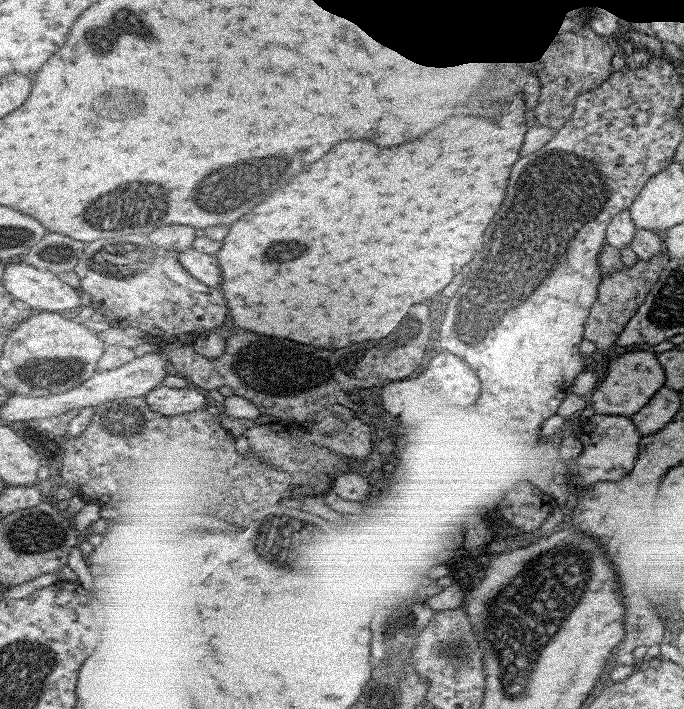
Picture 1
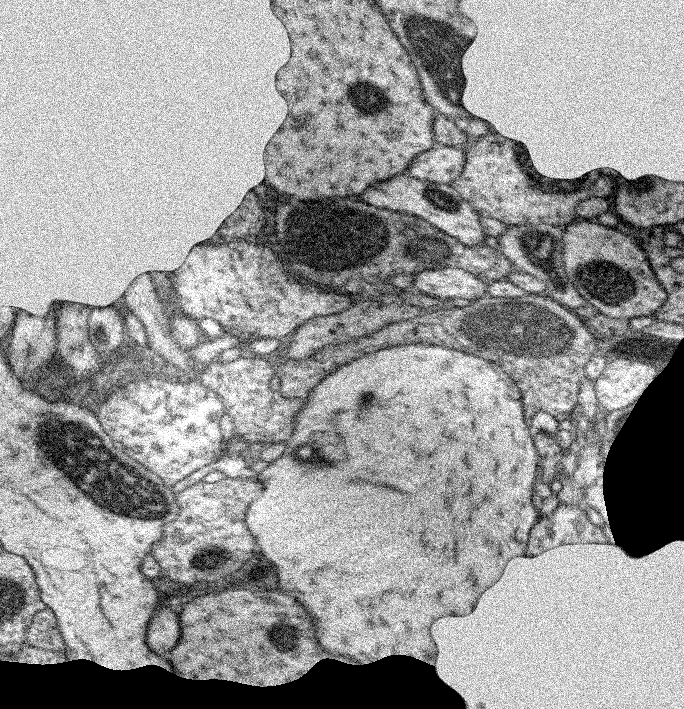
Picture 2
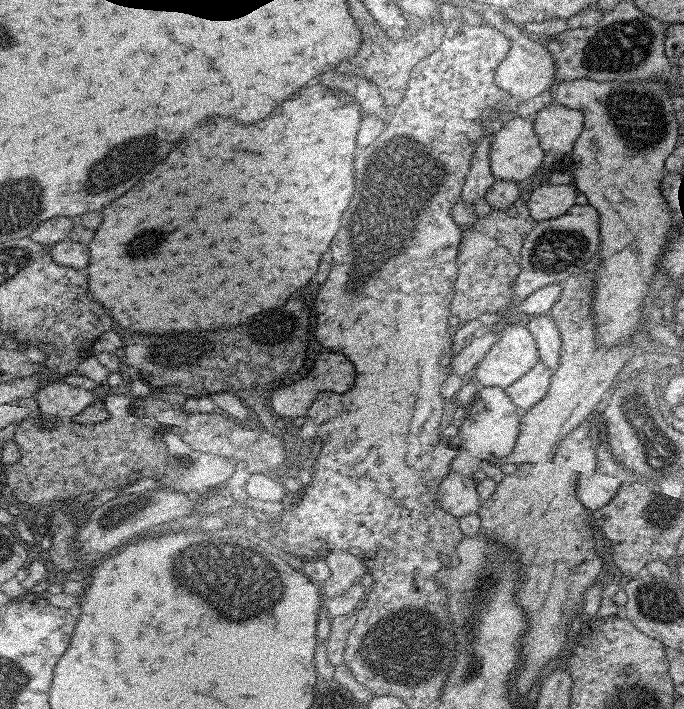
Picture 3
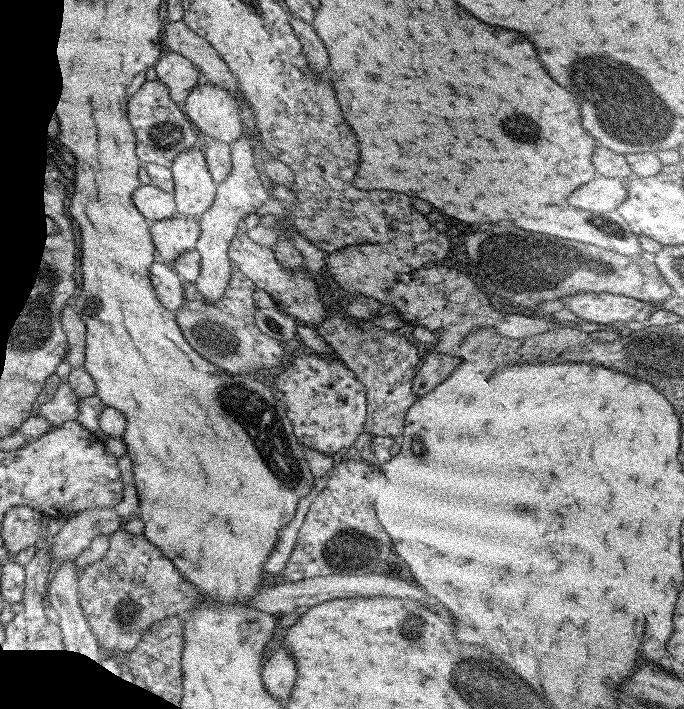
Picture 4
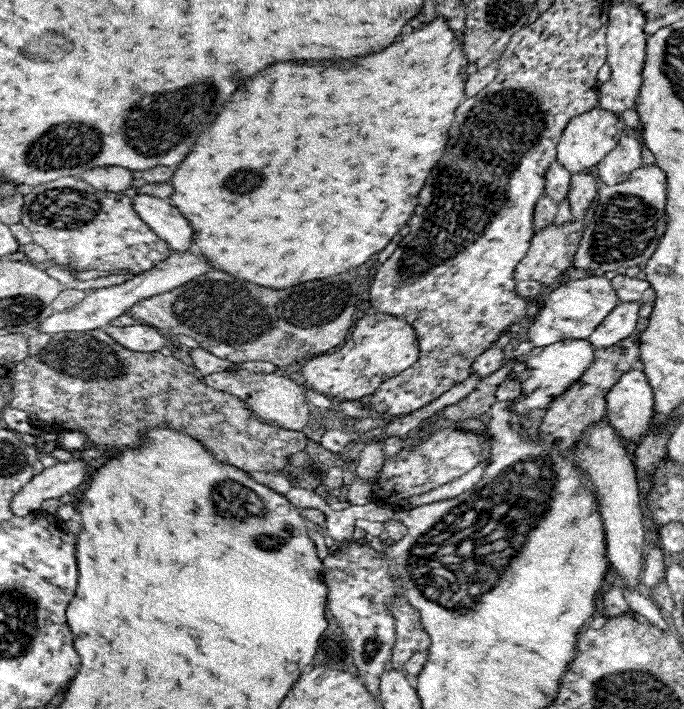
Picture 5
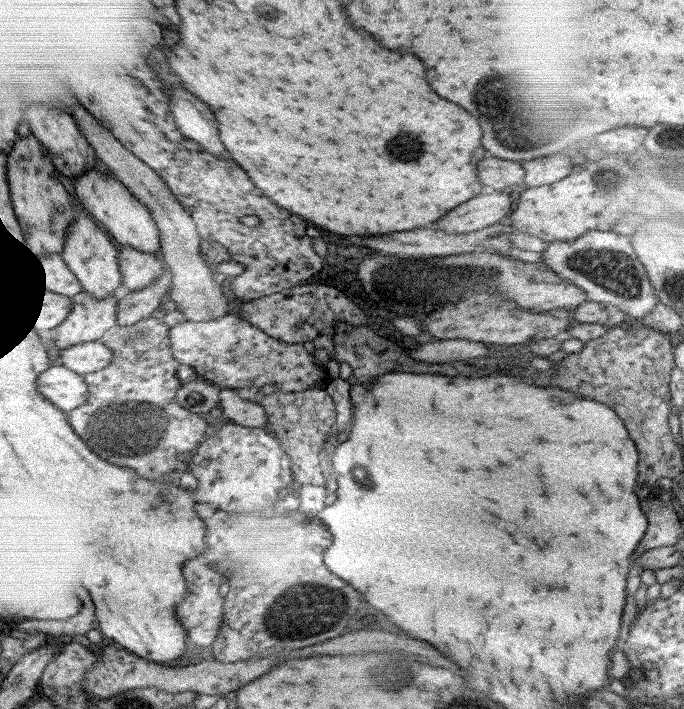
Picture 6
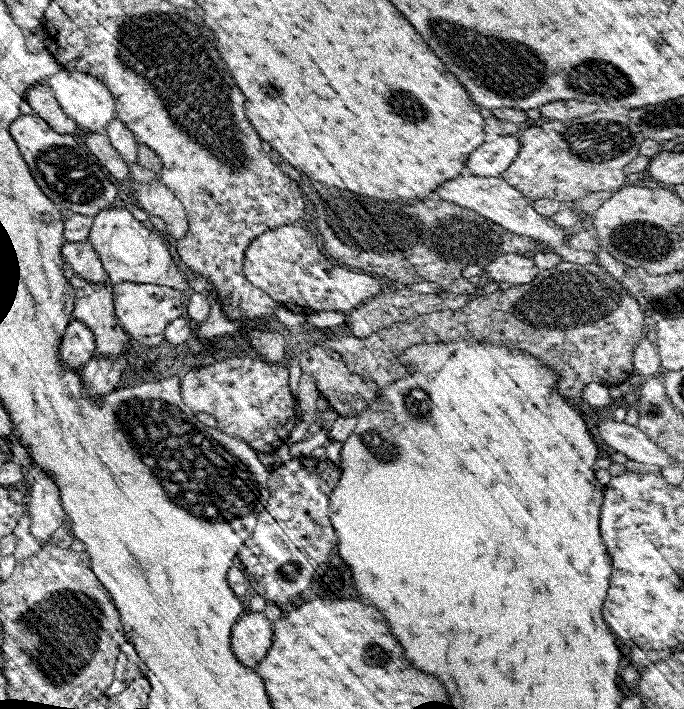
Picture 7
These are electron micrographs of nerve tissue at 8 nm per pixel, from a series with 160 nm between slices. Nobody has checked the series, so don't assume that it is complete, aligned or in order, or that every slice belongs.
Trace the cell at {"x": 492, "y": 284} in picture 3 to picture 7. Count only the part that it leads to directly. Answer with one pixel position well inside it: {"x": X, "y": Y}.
{"x": 156, "y": 198}

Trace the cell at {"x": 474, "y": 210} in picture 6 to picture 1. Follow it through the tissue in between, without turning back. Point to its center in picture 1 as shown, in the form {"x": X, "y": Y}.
{"x": 202, "y": 267}

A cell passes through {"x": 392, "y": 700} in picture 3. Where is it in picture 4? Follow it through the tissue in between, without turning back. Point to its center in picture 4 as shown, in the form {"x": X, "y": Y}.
{"x": 279, "y": 674}

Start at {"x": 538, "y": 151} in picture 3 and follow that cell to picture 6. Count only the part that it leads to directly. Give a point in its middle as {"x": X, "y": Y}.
{"x": 131, "y": 222}

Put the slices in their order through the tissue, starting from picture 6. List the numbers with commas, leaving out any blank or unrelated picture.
6, 4, 2, 7, 5, 1, 3

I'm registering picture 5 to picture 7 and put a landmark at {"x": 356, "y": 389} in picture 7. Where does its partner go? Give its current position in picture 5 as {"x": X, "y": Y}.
{"x": 300, "y": 476}

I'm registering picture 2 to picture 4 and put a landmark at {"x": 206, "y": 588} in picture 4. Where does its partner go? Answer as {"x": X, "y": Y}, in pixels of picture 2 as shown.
{"x": 75, "y": 579}

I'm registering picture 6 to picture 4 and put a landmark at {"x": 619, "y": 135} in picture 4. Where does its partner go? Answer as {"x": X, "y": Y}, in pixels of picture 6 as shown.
{"x": 520, "y": 144}

